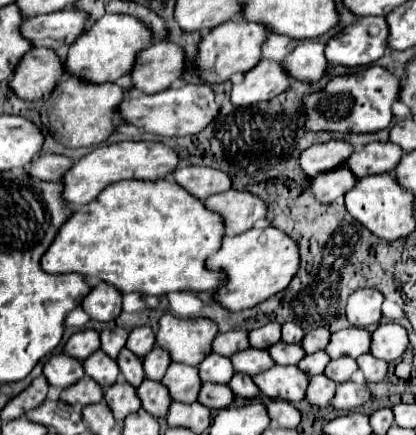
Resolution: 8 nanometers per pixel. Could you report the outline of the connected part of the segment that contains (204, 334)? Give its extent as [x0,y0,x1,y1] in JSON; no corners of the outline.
[156,313,218,365]

